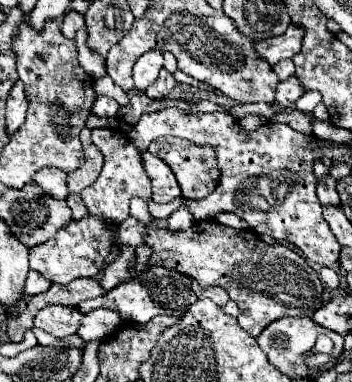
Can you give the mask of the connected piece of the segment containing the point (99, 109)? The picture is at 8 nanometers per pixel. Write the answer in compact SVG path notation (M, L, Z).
M97 96L95 106L93 106L91 112L97 114L97 116L117 116L117 110L119 110L119 104L113 98Z

